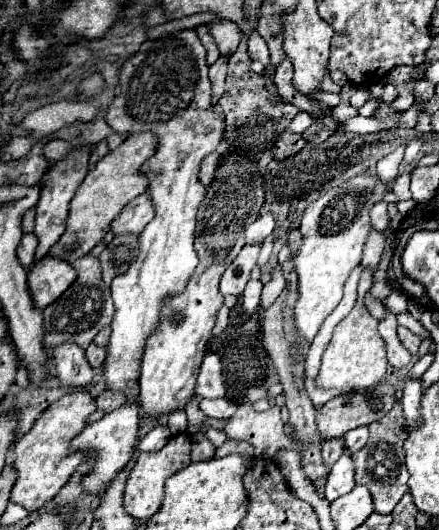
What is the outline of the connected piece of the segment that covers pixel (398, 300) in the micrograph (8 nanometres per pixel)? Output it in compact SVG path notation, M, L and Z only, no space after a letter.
M395 290L389 298L387 298L387 304L395 310L395 314L399 314L399 312L403 312L403 310L407 310L407 304L409 304L409 298L401 292L401 290Z

